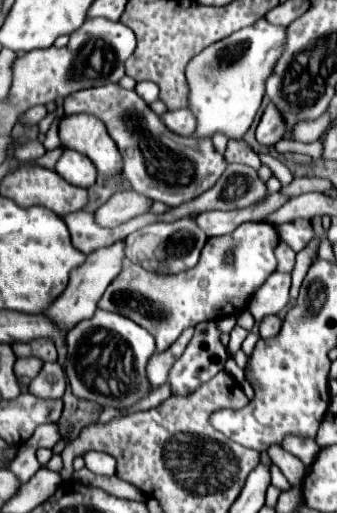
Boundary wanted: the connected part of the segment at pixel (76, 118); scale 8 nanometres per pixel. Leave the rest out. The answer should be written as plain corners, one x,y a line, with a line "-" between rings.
91,114
63,116
59,120
59,138
65,148
89,156
101,176
111,178
121,172
121,154
99,118

